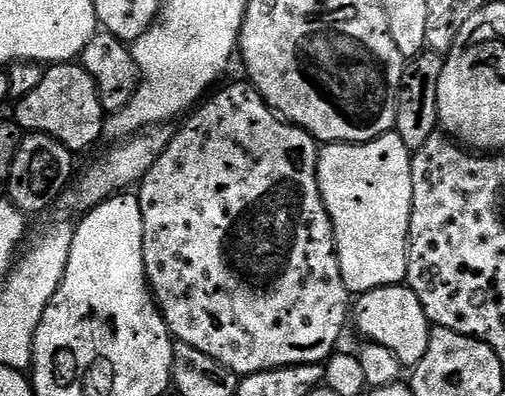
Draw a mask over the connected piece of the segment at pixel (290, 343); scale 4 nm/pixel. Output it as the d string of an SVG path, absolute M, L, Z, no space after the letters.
M242 82L224 87L219 94L211 93L185 119L187 122L177 127L172 144L168 144L160 160L152 164L136 190L144 220L146 280L150 283L150 292L158 304L162 319L179 343L199 349L239 376L285 366L325 363L335 353L334 345L341 340L346 322L348 326L348 311L352 306L352 295L340 276L338 253L334 247L334 229L318 187L319 143L307 130L302 130L275 114L253 86Z

